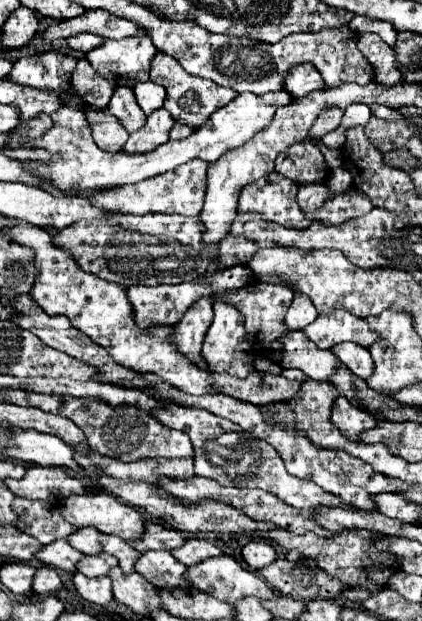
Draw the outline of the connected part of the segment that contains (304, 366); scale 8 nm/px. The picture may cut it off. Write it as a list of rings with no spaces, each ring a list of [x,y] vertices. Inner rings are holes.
[[[251,283],[237,291],[231,291],[227,295],[227,299],[243,313],[247,337],[261,357],[269,357],[271,361],[275,361],[281,367],[301,369],[309,379],[331,383],[333,371],[337,371],[337,367],[339,367],[339,359],[331,351],[317,349],[315,343],[309,341],[301,331],[285,333],[285,329],[283,329],[283,315],[287,313],[287,309],[293,301],[293,291],[289,287],[271,285],[271,283]]]

